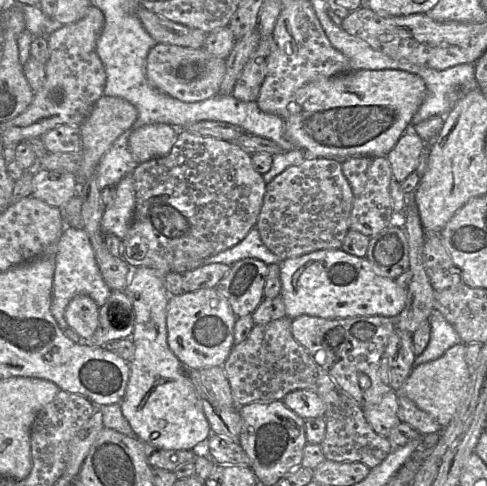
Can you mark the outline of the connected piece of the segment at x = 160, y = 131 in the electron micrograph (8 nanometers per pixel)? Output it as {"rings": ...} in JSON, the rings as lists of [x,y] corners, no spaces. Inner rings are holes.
{"rings":[[[150,124],[132,132],[128,149],[137,163],[167,155],[176,141],[177,128],[168,124]]]}

